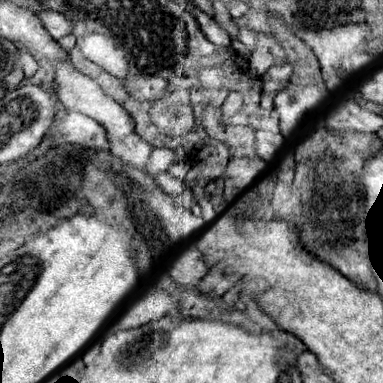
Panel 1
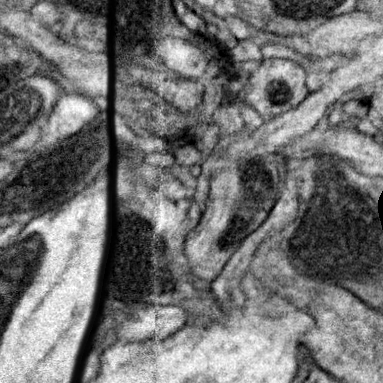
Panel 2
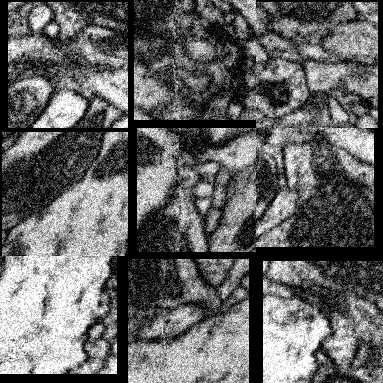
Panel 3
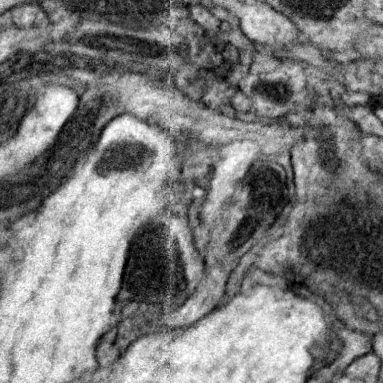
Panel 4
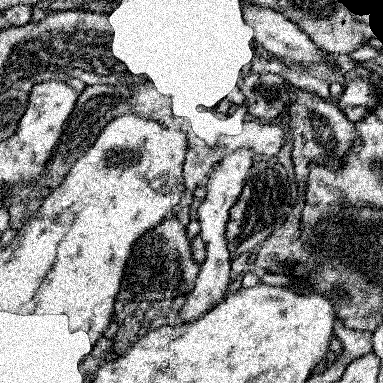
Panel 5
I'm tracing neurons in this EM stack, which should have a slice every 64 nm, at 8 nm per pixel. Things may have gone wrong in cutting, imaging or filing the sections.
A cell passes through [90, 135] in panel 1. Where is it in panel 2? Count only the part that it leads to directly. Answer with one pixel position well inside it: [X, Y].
[75, 112]

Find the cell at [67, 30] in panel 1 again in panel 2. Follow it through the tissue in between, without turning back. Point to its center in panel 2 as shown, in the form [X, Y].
[45, 12]

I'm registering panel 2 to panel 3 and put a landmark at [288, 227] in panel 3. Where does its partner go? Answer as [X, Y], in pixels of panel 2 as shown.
[288, 235]

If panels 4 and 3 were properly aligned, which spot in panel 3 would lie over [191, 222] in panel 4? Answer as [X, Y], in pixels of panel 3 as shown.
[200, 218]

